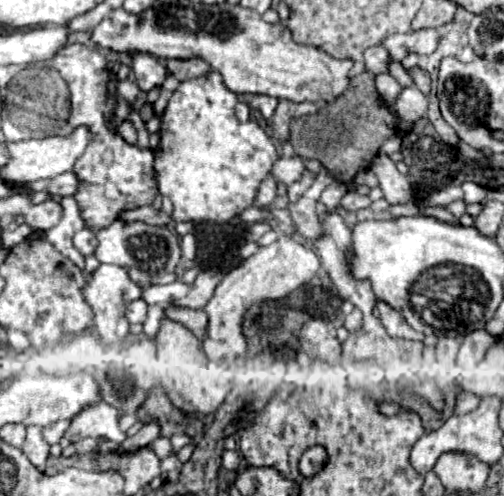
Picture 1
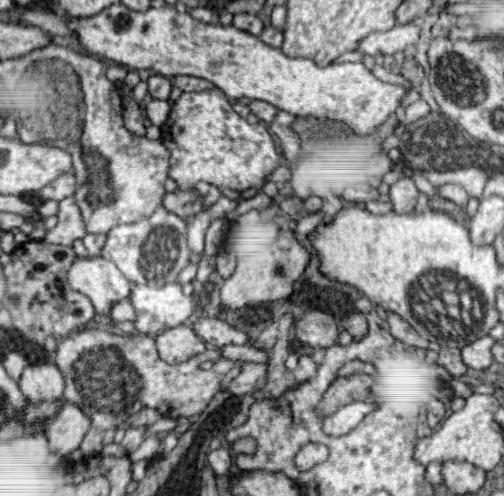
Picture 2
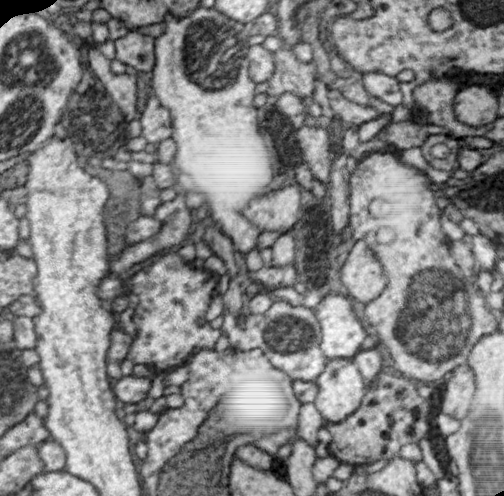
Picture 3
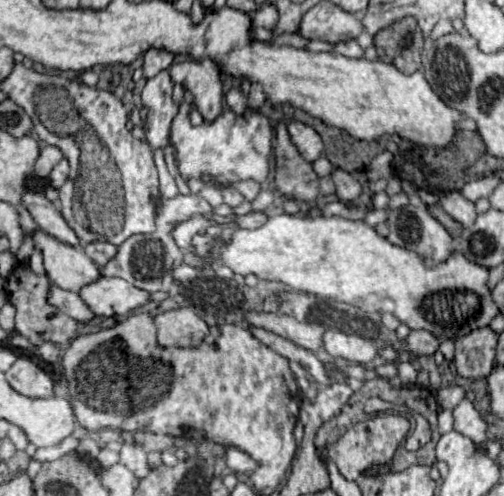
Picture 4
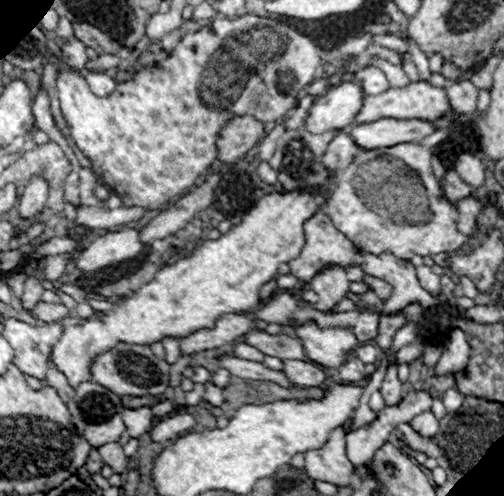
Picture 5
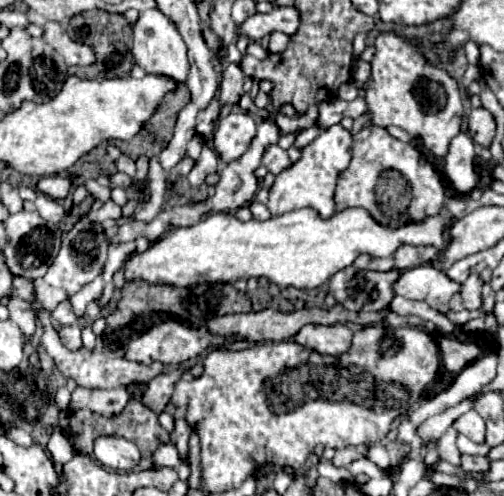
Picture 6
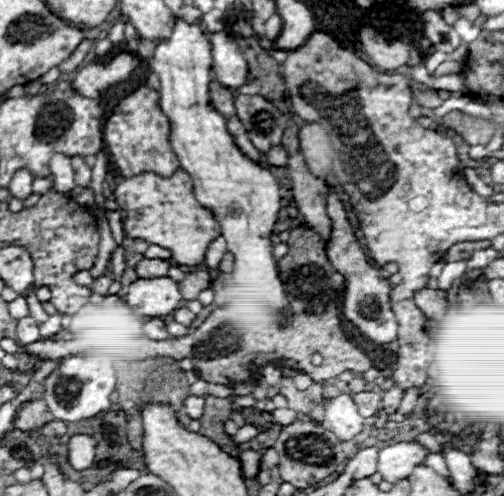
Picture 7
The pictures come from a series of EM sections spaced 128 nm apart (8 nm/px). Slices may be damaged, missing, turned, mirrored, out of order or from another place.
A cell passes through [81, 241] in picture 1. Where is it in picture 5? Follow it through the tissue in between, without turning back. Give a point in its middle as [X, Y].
[339, 153]

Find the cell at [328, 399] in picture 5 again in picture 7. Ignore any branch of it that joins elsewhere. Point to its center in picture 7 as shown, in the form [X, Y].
[209, 484]

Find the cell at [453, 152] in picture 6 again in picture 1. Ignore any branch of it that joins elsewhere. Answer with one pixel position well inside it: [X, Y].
[60, 186]

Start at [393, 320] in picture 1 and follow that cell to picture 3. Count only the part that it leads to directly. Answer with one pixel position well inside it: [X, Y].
[262, 65]

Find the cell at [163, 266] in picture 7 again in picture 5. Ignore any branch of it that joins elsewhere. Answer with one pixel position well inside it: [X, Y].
[330, 286]

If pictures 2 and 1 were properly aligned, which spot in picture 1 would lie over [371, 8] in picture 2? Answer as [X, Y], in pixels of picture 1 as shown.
[375, 5]

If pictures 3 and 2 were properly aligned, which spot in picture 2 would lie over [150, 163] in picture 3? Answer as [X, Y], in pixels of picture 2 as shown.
[371, 184]

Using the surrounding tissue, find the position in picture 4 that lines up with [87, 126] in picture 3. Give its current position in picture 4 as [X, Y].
[433, 148]

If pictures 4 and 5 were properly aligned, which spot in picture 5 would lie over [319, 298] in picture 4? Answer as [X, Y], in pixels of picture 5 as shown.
[155, 270]

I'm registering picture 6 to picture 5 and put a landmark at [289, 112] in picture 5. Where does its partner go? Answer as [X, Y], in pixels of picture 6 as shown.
[377, 319]

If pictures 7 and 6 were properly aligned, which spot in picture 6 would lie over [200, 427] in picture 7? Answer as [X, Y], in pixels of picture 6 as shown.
[94, 147]

